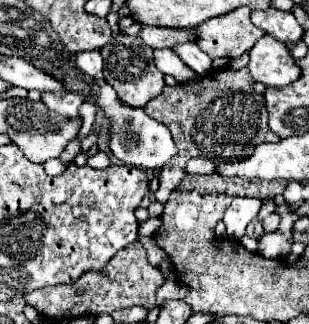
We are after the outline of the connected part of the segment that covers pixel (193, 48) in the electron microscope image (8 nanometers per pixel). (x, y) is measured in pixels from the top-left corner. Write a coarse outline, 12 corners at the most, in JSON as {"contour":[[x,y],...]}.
{"contour":[[195,43],[175,47],[175,53],[197,75],[211,69],[211,57]]}

